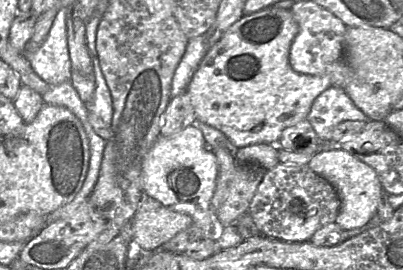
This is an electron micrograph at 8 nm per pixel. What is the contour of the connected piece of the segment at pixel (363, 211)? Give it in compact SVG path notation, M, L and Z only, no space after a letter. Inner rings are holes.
M322 149L314 154L307 166L336 190L340 199L340 210L335 223L341 229L351 230L364 226L377 214L383 188L371 167L342 149Z

